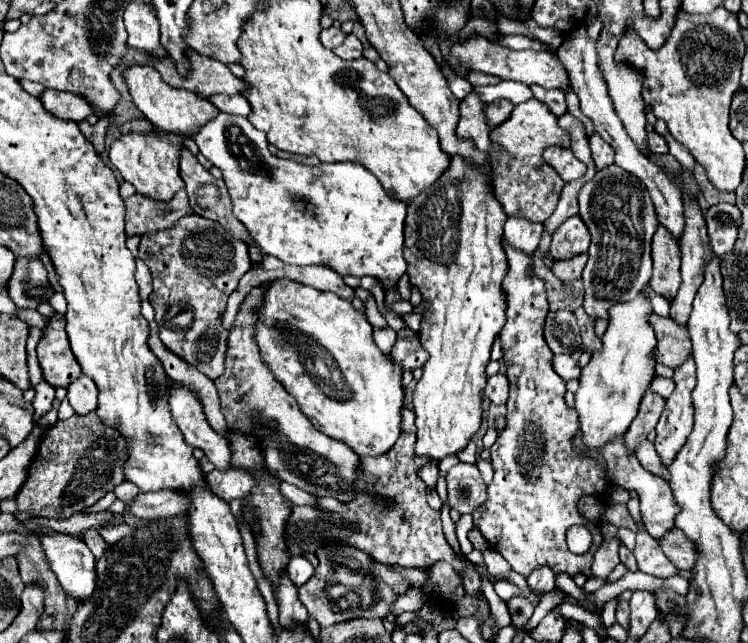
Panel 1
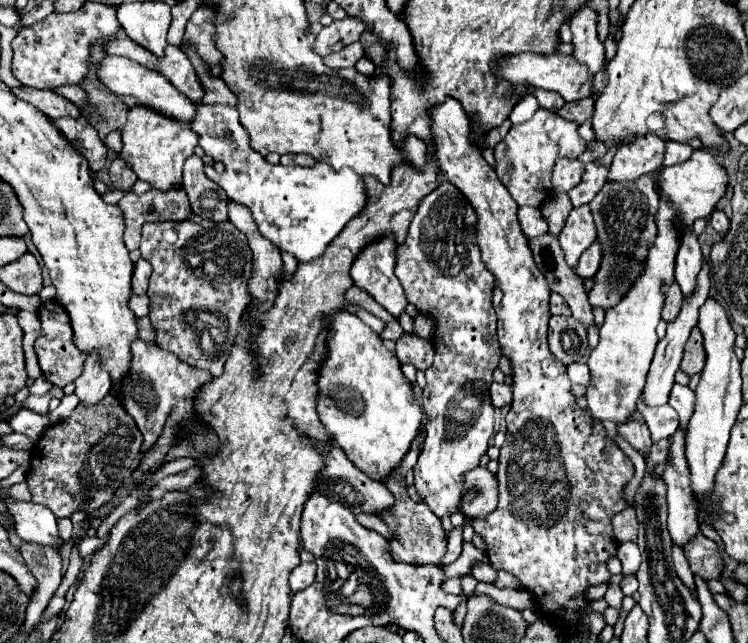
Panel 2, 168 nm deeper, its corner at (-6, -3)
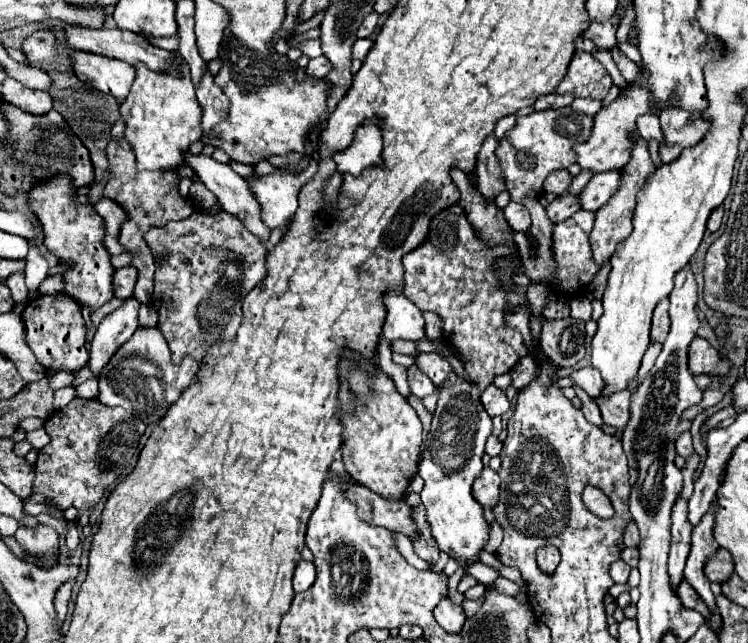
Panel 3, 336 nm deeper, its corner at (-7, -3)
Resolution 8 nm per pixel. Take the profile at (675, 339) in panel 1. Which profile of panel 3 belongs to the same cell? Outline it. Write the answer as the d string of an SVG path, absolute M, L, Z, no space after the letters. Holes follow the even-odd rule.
M695 338L689 346L689 368L693 374L709 374L709 376L729 376L731 362L721 358L719 350L715 350L705 338Z

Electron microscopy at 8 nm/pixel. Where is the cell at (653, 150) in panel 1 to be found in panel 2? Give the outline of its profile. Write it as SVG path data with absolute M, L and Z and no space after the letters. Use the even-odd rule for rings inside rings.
M646 134L636 138L636 142L628 146L620 146L616 152L608 180L618 182L618 180L636 180L638 176L650 174L662 166L664 160L664 140Z

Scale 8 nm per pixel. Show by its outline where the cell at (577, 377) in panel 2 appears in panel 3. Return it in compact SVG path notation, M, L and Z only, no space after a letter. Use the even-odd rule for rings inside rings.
M595 368L577 370L577 372L569 374L569 376L563 376L563 380L565 380L565 386L571 386L571 384L575 382L575 384L581 386L591 398L603 394L603 378L599 376L599 370L595 370Z

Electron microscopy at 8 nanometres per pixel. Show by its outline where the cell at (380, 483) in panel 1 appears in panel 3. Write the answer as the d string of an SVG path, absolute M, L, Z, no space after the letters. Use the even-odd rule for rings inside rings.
M421 532L421 538L415 540L413 544L415 552L419 558L427 560L429 564L435 564L439 560L439 548L437 548L437 542L435 538L429 534L429 532Z

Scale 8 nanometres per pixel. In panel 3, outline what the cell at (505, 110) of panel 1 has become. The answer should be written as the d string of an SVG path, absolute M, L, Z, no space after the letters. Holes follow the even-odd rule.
M489 136L483 142L483 148L479 150L479 156L477 156L477 168L475 168L477 190L487 200L495 200L495 196L505 190L503 170L499 168L499 160L495 156L497 146L499 146L499 140L495 136Z

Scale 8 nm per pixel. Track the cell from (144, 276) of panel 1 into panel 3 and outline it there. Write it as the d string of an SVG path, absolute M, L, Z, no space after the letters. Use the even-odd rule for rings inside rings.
M125 266L115 270L115 280L113 280L113 288L115 288L115 298L127 298L133 296L133 288L137 282L137 270L133 266Z

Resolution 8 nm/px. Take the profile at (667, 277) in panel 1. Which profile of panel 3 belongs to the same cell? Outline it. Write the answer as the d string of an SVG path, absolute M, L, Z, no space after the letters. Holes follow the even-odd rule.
M663 298L655 312L653 312L653 320L651 320L651 342L663 342L667 338L669 332L669 300Z

